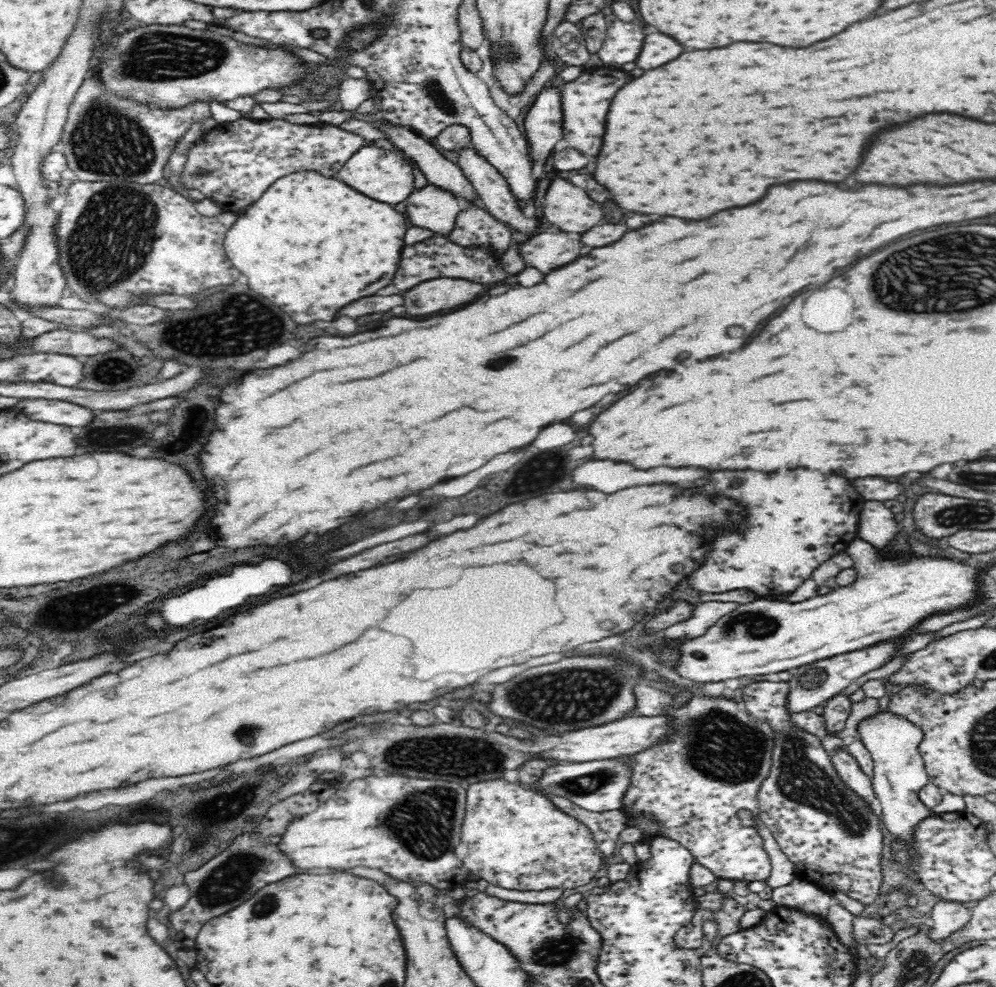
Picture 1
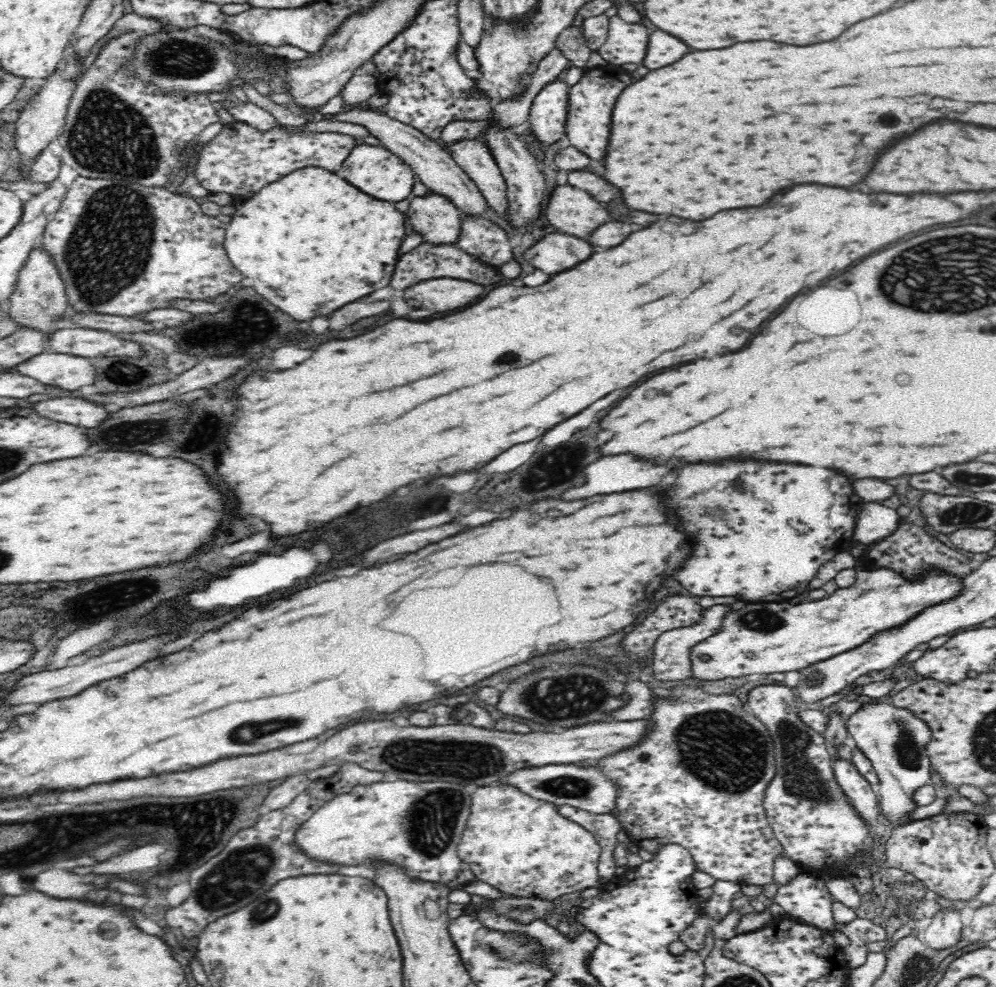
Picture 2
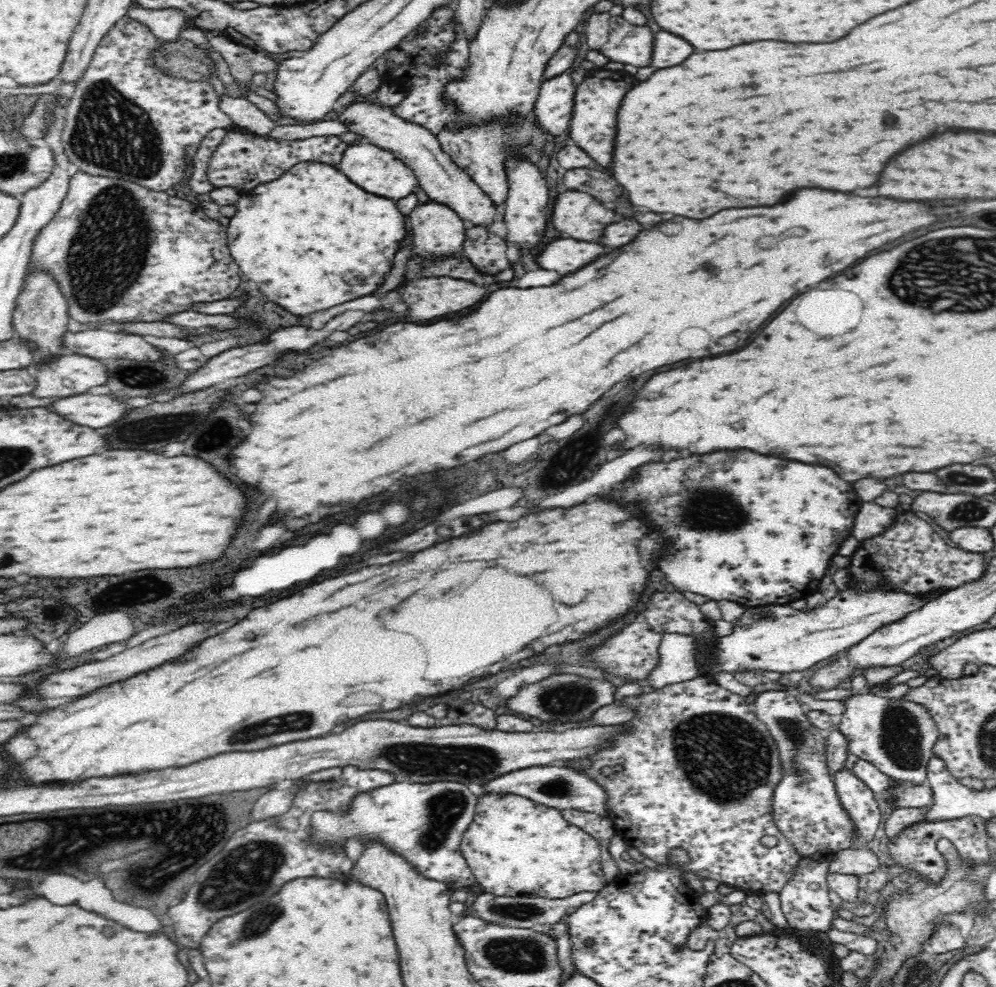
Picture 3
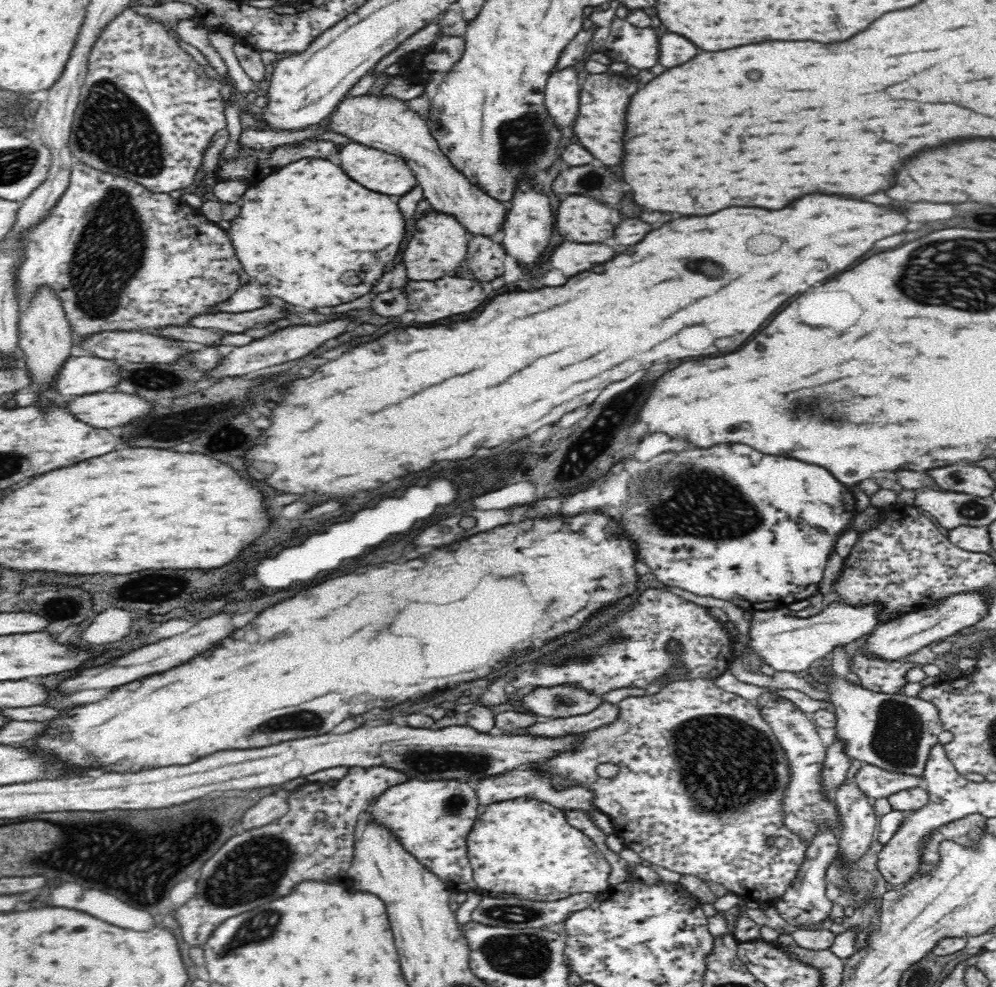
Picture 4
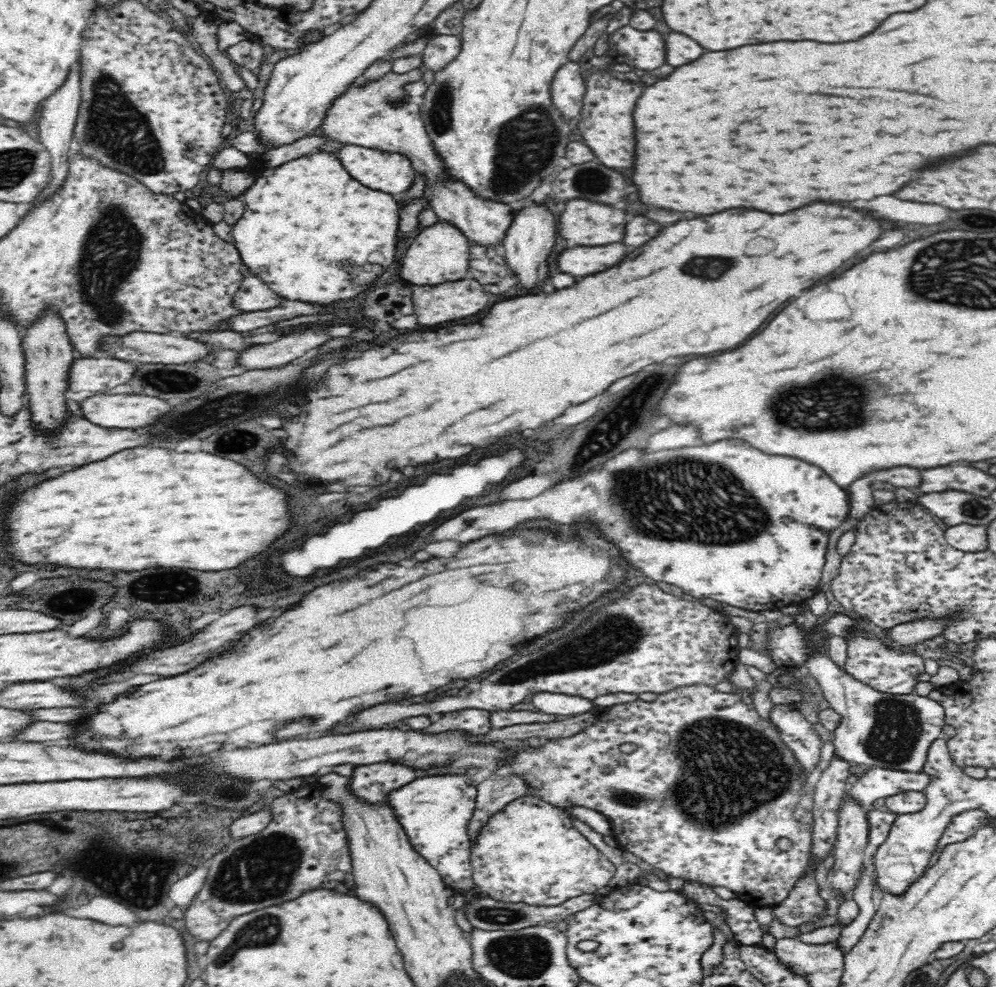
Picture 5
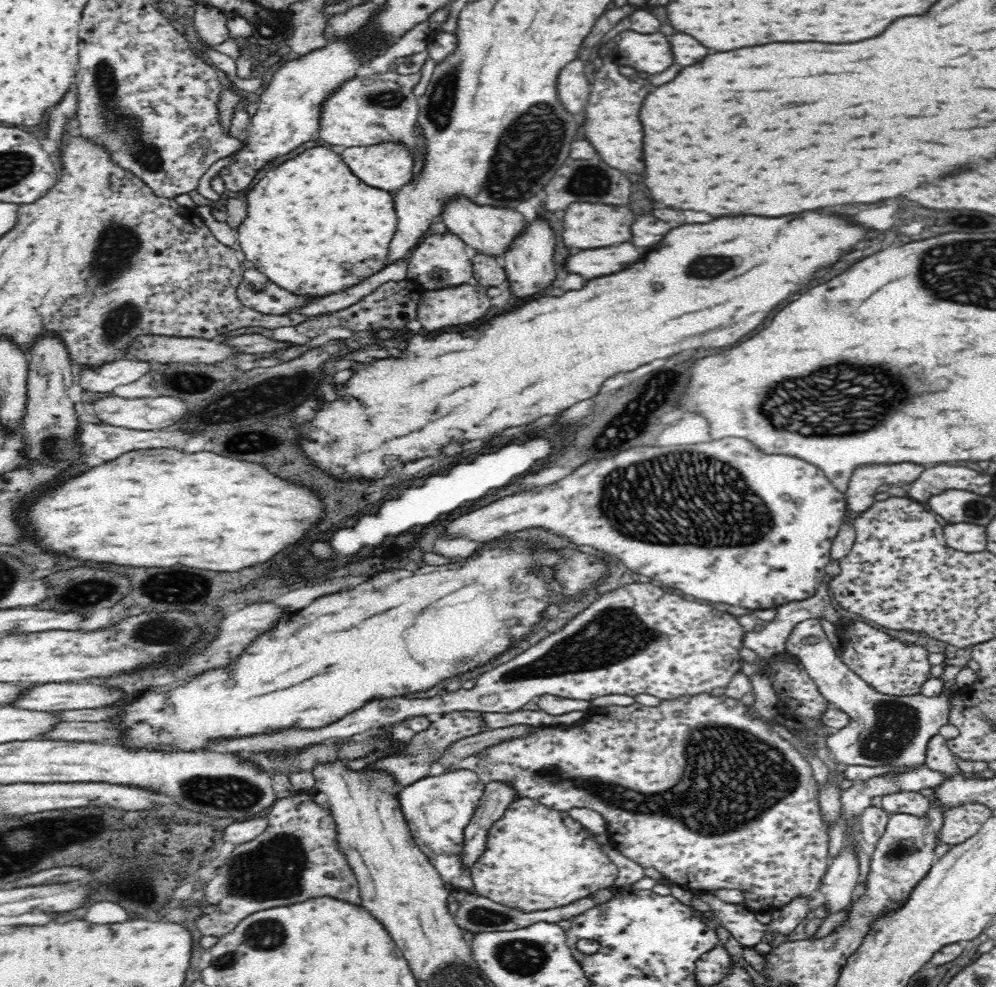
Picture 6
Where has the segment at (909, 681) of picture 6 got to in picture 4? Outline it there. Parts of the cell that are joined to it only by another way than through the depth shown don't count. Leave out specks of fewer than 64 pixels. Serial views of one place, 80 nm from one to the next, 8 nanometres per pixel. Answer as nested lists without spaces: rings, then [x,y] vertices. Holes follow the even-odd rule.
[[[858,651],[853,658],[851,671],[858,674],[862,687],[892,694],[900,692],[900,688],[906,684],[904,674],[912,667],[912,663],[904,659],[884,661],[876,657],[866,657]]]

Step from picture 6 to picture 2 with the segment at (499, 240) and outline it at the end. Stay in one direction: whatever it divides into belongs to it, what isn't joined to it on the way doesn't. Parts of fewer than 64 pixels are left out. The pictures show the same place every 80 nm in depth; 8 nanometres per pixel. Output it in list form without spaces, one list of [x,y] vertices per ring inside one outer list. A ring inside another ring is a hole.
[[[354,107],[349,111],[330,114],[328,121],[353,122],[361,124],[371,132],[372,136],[376,136],[382,141],[384,147],[391,150],[398,158],[401,158],[412,167],[412,170],[429,189],[436,194],[442,194],[449,198],[457,206],[472,216],[480,216],[488,203],[484,199],[484,195],[480,193],[480,189],[472,182],[472,179],[458,166],[458,163],[445,152],[443,146],[437,141],[428,138],[420,130],[413,126],[398,122],[386,115],[386,113],[375,112],[373,109],[366,107]]]

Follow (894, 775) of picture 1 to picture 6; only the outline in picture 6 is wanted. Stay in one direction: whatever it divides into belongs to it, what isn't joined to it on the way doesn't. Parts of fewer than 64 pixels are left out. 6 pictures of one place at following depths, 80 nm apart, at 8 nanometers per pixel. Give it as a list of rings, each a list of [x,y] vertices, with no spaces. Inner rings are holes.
[[[808,618],[798,622],[786,639],[785,651],[799,659],[806,672],[817,684],[821,695],[831,704],[848,714],[848,723],[844,728],[833,731],[827,738],[827,748],[832,750],[834,760],[846,765],[860,765],[872,767],[904,767],[918,768],[925,763],[927,744],[933,736],[938,735],[940,726],[948,724],[948,696],[960,686],[970,686],[976,680],[977,672],[970,667],[962,668],[955,680],[956,683],[950,689],[944,689],[940,695],[926,697],[920,693],[912,696],[890,696],[874,690],[867,682],[864,682],[856,673],[848,669],[843,659],[836,655],[830,645],[822,624],[818,618]]]

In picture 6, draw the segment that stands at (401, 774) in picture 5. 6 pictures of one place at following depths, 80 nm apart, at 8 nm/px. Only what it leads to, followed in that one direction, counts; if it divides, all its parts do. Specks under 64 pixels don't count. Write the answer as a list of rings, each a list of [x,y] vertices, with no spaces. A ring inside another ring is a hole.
[[[472,710],[450,712],[441,715],[441,718],[436,722],[431,722],[426,730],[416,733],[413,736],[413,740],[410,741],[409,745],[405,748],[403,756],[384,756],[367,764],[360,769],[360,771],[362,771],[362,773],[365,773],[366,771],[384,771],[384,773],[390,774],[390,777],[394,779],[396,786],[403,788],[428,775],[430,764],[438,760],[438,756],[441,754],[440,750],[444,750],[444,748],[447,749],[453,742],[456,742],[461,738],[481,733],[484,730],[486,730],[486,728],[482,712]]]

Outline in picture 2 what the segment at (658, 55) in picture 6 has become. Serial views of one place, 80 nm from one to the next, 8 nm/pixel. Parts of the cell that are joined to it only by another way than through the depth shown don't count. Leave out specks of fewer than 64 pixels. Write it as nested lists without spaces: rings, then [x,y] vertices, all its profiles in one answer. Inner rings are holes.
[[[618,16],[610,18],[610,30],[606,42],[599,48],[600,56],[607,64],[640,64],[646,56],[648,30],[640,24],[626,24]]]

